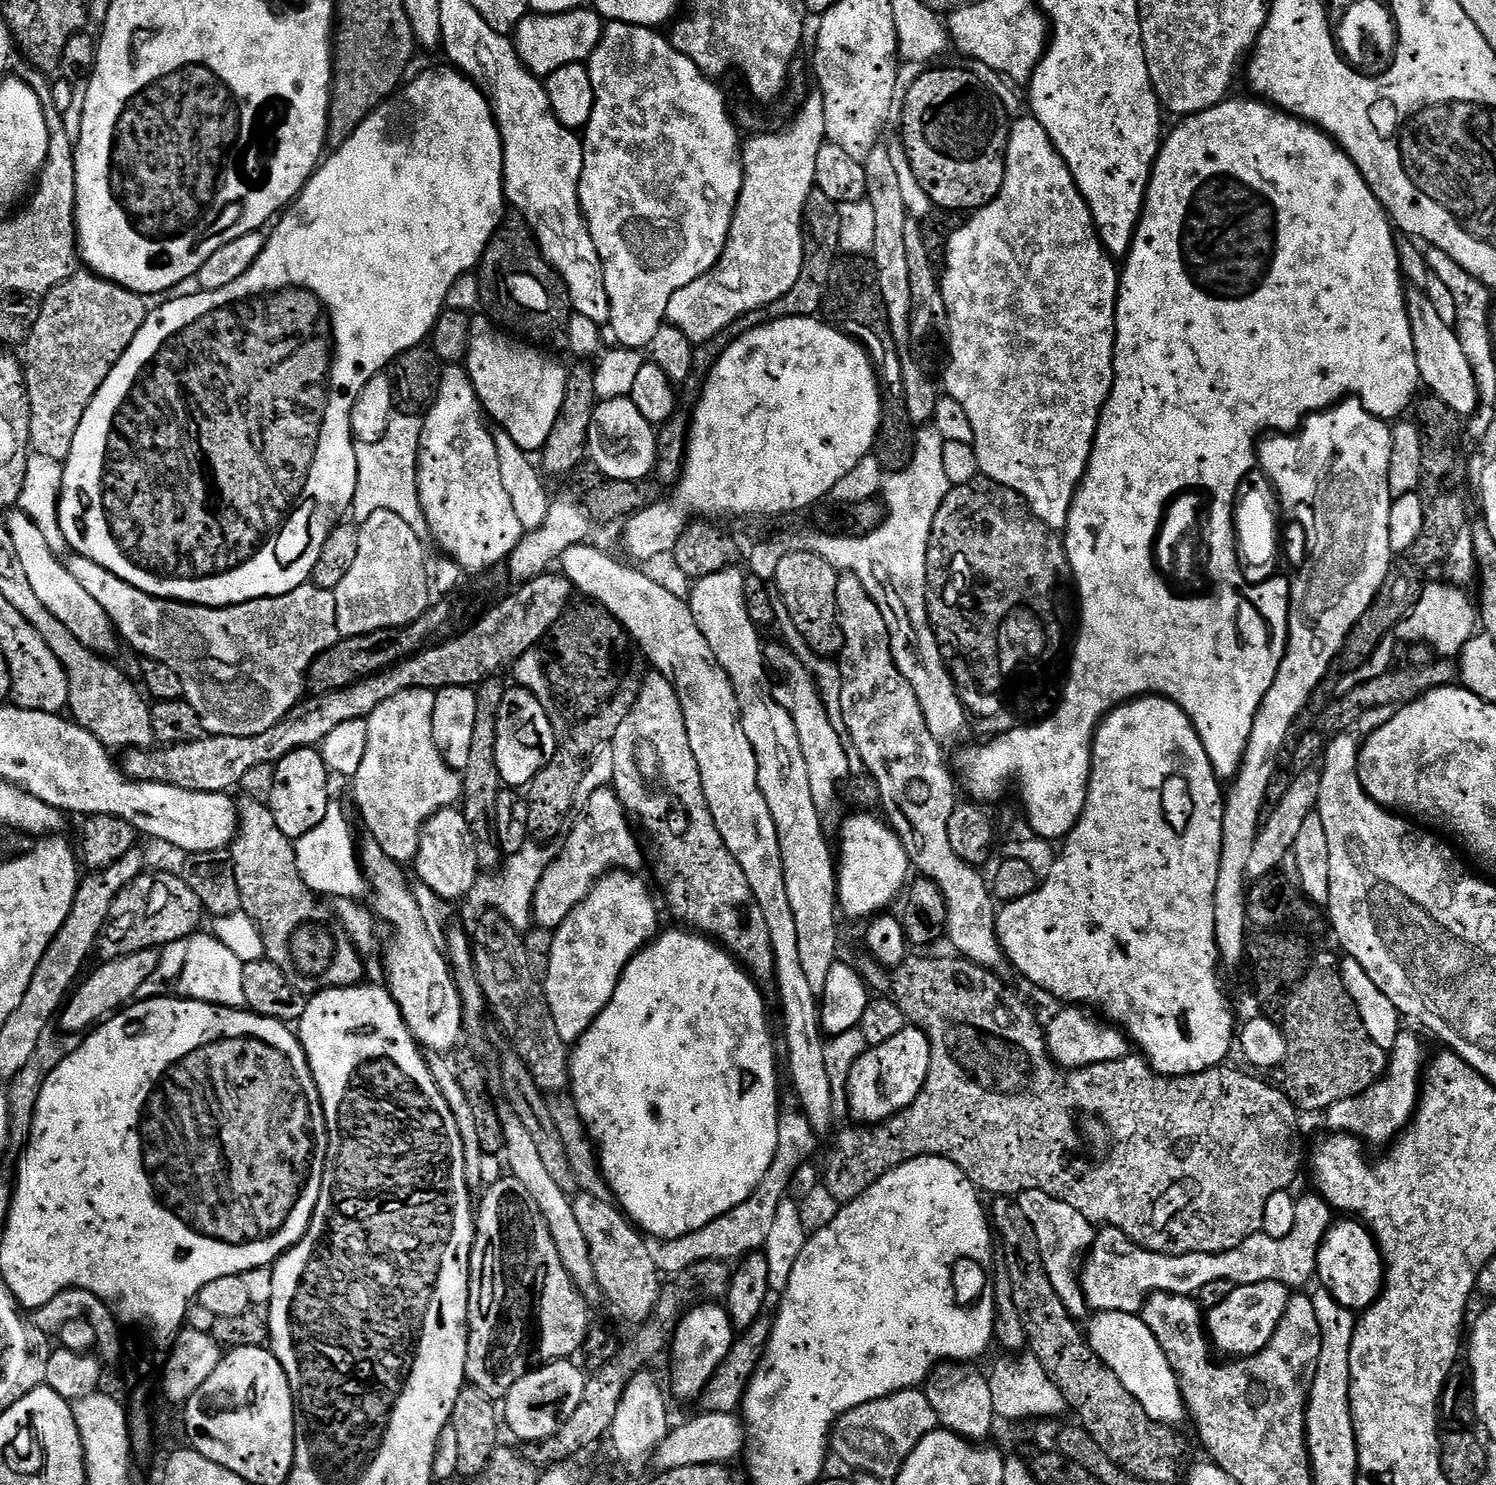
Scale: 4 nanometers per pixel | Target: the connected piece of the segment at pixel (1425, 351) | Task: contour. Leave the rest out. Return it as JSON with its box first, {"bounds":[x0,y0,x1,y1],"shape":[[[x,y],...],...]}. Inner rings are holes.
{"bounds":[1406,287,1480,418],"shape":[[[1409,287],[1406,292],[1408,302],[1408,317],[1410,318],[1410,330],[1414,338],[1414,354],[1418,362],[1418,370],[1423,387],[1427,389],[1431,395],[1437,396],[1442,402],[1446,402],[1446,406],[1450,406],[1450,410],[1454,410],[1457,416],[1467,418],[1474,414],[1476,407],[1480,405],[1478,398],[1478,386],[1474,382],[1474,374],[1470,370],[1470,362],[1466,362],[1466,354],[1462,350],[1462,342],[1458,342],[1458,334],[1455,327],[1443,321],[1442,317],[1437,313],[1436,308],[1431,304],[1427,291]]]}

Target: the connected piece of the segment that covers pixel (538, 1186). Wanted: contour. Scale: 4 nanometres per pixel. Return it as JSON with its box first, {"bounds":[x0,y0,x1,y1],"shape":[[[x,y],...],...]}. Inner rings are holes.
{"bounds":[499,1110,602,1302],"shape":[[[515,1110],[507,1111],[499,1113],[500,1125],[504,1131],[504,1150],[502,1156],[506,1161],[507,1171],[515,1180],[522,1182],[522,1186],[526,1186],[526,1190],[530,1190],[534,1202],[538,1202],[538,1210],[542,1210],[542,1218],[546,1218],[546,1226],[550,1226],[550,1238],[554,1238],[554,1246],[558,1246],[558,1256],[562,1258],[562,1264],[566,1266],[566,1270],[570,1274],[572,1281],[575,1282],[577,1290],[582,1293],[585,1300],[595,1302],[597,1299],[599,1301],[602,1293],[596,1282],[594,1262],[590,1256],[590,1246],[586,1246],[586,1237],[582,1235],[582,1226],[578,1226],[578,1217],[574,1214],[574,1206],[569,1193],[564,1192],[562,1186],[558,1186],[558,1182],[554,1182],[554,1178],[550,1178],[545,1164],[542,1163],[542,1157],[538,1155],[534,1138],[530,1138],[530,1130],[522,1122],[520,1115]]]}

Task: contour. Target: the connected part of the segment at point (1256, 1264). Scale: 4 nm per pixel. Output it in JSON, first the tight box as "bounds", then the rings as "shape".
{"bounds":[1080,1194,1334,1313],"shape":[[[1318,1194],[1312,1196],[1300,1196],[1295,1206],[1294,1230],[1282,1239],[1272,1239],[1264,1233],[1256,1233],[1246,1238],[1246,1242],[1235,1247],[1229,1252],[1191,1252],[1181,1256],[1167,1256],[1161,1252],[1152,1252],[1148,1248],[1130,1240],[1127,1234],[1120,1228],[1101,1227],[1096,1233],[1096,1241],[1093,1242],[1086,1259],[1080,1269],[1080,1285],[1084,1291],[1084,1297],[1089,1309],[1096,1312],[1130,1312],[1139,1313],[1143,1309],[1144,1301],[1154,1292],[1169,1292],[1175,1296],[1192,1296],[1199,1294],[1208,1282],[1218,1279],[1230,1279],[1236,1285],[1254,1285],[1264,1281],[1282,1282],[1289,1288],[1304,1285],[1316,1273],[1317,1254],[1324,1240],[1325,1234],[1334,1222],[1332,1209]]]}

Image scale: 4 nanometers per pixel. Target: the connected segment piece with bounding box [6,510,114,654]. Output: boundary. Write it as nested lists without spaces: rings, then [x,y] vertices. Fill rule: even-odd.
[[[12,510],[7,516],[6,523],[12,539],[12,548],[16,551],[18,562],[22,562],[22,570],[26,570],[26,579],[29,580],[34,594],[38,594],[42,606],[46,606],[46,610],[50,610],[50,614],[54,614],[54,618],[58,618],[58,622],[62,622],[62,626],[66,626],[66,630],[70,630],[70,634],[78,638],[78,642],[82,642],[97,654],[103,653],[108,639],[114,636],[114,625],[109,620],[106,610],[102,610],[102,606],[98,606],[98,602],[94,602],[94,598],[90,598],[90,594],[82,590],[78,578],[74,578],[67,563],[57,553],[52,552],[50,546],[46,546],[42,530],[38,530],[38,526],[27,514]]]

